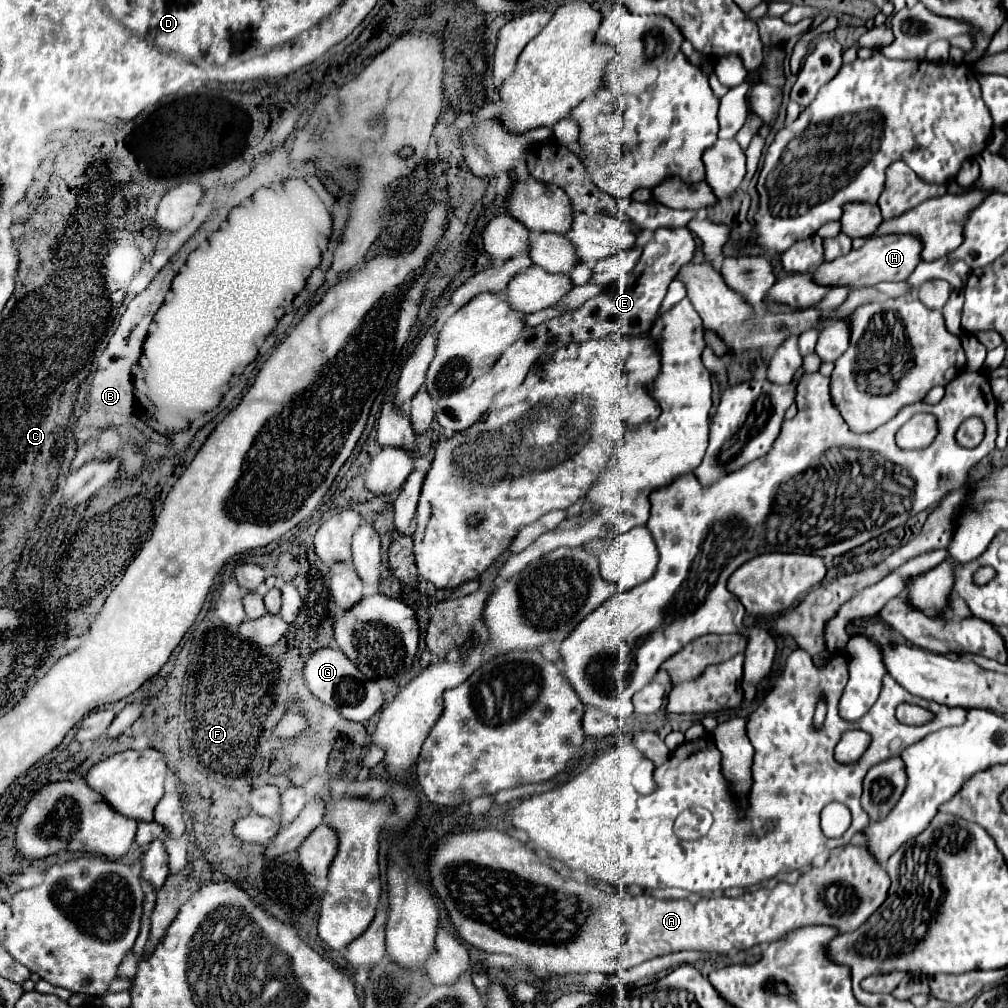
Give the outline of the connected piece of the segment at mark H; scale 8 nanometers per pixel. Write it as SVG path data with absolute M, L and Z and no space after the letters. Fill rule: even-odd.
M884 235L884 237L874 237L868 239L860 249L852 249L848 255L842 255L830 263L820 263L812 279L814 283L836 289L836 287L852 287L852 289L862 289L868 285L878 285L882 281L902 281L906 279L916 265L920 263L920 251L922 243L912 237L912 235Z

